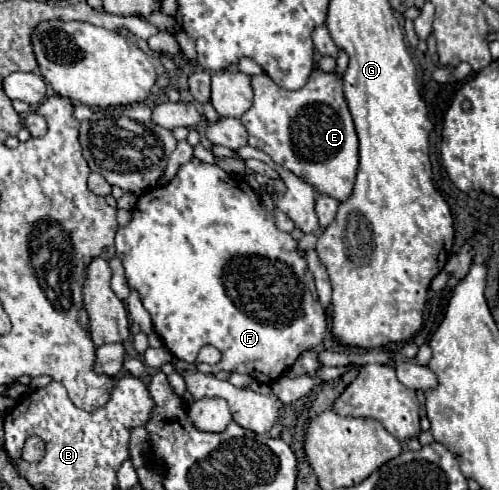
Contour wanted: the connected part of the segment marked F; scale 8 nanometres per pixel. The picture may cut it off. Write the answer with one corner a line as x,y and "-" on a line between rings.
193,158
187,164
179,166
177,176
171,182
167,182
163,186
157,186
157,188
145,192
143,196
139,196
137,206
133,208
131,222
127,226
121,226
117,230
117,236
115,236
115,250
117,250
117,258
121,260
121,264
125,268
125,278
129,282
129,286
139,292
141,302
143,302
145,310
149,312
151,320
153,320
157,336
163,340
167,350
173,352
175,358
185,360
185,362
195,362
199,350
203,346
211,344
211,346
219,348
221,354
223,354
223,358
215,366
213,374
217,374
221,370
241,372
241,374
249,374
249,376
253,374
253,378
259,380
259,382
265,380
265,376
269,376
269,384
275,382
277,378
281,378
281,374
287,368
293,366
293,362
297,360
297,356
301,352
321,344
323,336
327,332
327,318
325,318
325,310
319,304
313,276
309,274
307,262
305,262
303,254
297,252
295,244
297,242
291,238
291,234
277,230
277,226
273,222
273,216
265,210
259,196
251,190
251,186
243,178
231,176
225,170
221,170
217,164
205,164
205,162
197,160
197,158

